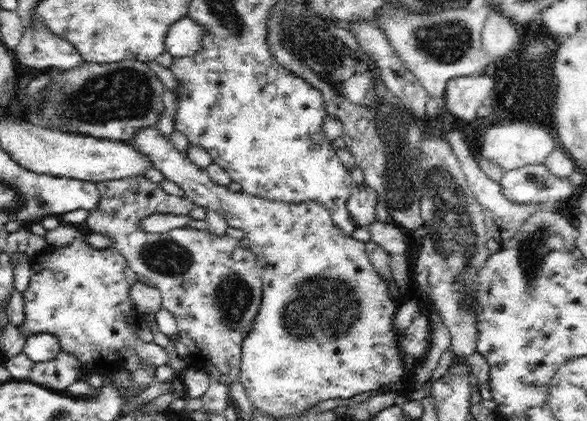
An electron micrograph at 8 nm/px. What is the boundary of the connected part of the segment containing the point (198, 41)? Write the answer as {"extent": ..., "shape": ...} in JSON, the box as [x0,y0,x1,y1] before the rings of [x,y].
{"extent":[167,16,207,58],"shape":[[[190,16],[171,26],[167,37],[167,52],[173,58],[193,57],[205,45],[207,27],[197,23]]]}

